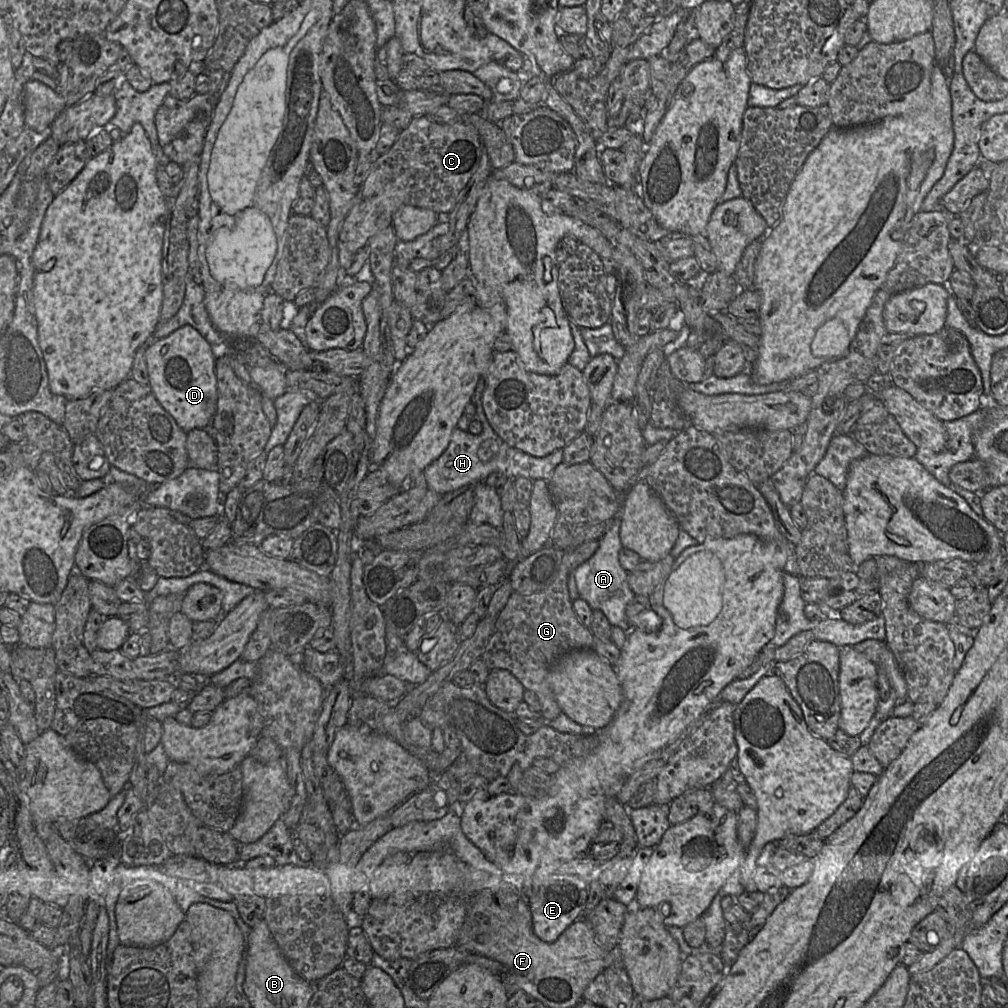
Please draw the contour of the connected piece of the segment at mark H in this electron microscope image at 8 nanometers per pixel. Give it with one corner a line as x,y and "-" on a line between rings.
485,374
477,381
471,401
476,405
474,419
482,424
482,432
473,435
468,431
455,428
446,450
424,469
424,476
429,490
442,496
468,484
483,483
482,481
493,472
498,472
510,480
525,477
532,481
537,479
549,483
554,469
563,462
563,449
557,449
544,457
534,457
518,449
510,447
493,430
482,406
482,394
485,389

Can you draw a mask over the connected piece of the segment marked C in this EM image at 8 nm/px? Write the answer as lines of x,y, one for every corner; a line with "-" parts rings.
427,116
414,117
411,120
409,126
400,132
398,139
391,147
391,149
387,153
381,155
372,164
371,169
365,181
362,183
362,185
359,188
359,191
354,200
354,205
352,206
350,212
348,213
339,233
339,238
338,238
339,263
342,270
346,270
350,267
352,258
355,255
355,253
361,248
367,246
371,237
373,237
380,230
383,230
388,226
393,226
393,214
400,207
405,205
411,205
419,208
430,209
436,212
437,214
439,213
448,214
454,208
460,192
464,189
464,187
467,185
472,175
477,170
480,163
481,155
482,155
482,143
481,143
479,133
474,126
470,124
465,124
463,122
455,122
453,124
439,124
430,120

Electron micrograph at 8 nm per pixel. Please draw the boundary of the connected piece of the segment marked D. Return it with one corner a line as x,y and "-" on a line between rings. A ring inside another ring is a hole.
185,324
164,338
149,341
145,358
149,385
162,407
185,432
205,428
217,407
216,357
211,344
197,329

